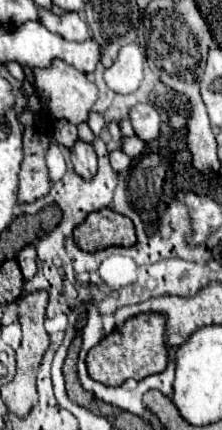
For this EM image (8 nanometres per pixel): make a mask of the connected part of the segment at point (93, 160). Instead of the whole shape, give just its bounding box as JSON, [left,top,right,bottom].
[71,139,97,179]

